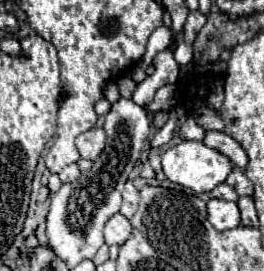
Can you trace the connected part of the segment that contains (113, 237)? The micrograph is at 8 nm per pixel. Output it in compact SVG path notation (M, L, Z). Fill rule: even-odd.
M114 214L108 222L106 222L106 228L104 228L104 240L108 246L112 244L124 244L128 238L130 238L130 232L132 232L132 226L130 222L122 216L122 214Z

